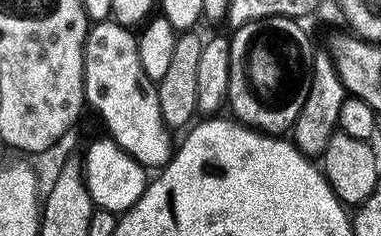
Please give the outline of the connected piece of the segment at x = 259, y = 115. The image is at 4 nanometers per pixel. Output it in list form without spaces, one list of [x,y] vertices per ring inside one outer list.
[[[269,18],[253,22],[250,28],[242,29],[241,34],[230,37],[233,50],[233,70],[229,74],[229,112],[234,119],[253,129],[264,132],[266,136],[282,137],[295,127],[297,118],[301,118],[301,110],[305,110],[305,102],[309,102],[309,90],[313,82],[315,57],[317,49],[311,45],[304,25],[297,20],[285,18]]]

